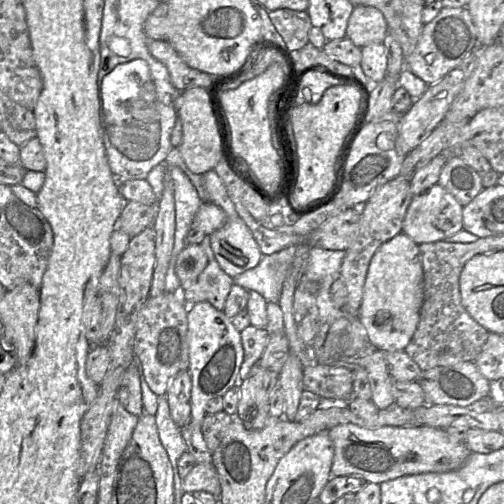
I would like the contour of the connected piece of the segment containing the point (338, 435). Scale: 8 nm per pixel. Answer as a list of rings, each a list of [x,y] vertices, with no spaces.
[[[340,424],[331,428],[328,435],[334,446],[331,476],[361,476],[367,483],[381,484],[401,476],[427,472],[449,472],[461,467],[472,453],[465,442],[452,439],[445,429],[429,426],[366,428],[355,424]]]

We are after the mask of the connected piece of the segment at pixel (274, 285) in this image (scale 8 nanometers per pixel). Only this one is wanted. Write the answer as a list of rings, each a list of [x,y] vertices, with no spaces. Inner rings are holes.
[[[295,247],[263,255],[256,267],[233,278],[233,284],[257,292],[267,303],[278,303],[294,255]]]

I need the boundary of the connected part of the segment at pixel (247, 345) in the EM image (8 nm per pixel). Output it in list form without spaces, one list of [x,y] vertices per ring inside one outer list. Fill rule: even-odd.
[[[253,325],[243,329],[240,335],[244,357],[236,378],[236,386],[238,387],[247,377],[252,366],[261,358],[269,339],[269,333],[265,329]]]

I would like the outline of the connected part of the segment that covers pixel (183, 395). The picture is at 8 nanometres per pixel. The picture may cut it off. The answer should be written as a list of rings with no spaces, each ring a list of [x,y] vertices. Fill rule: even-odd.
[[[187,370],[179,371],[169,382],[165,398],[175,424],[182,428],[191,422],[191,378]]]

